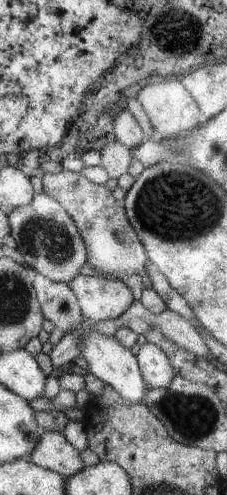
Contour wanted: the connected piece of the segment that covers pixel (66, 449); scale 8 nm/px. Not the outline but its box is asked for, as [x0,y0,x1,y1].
[28,431,84,479]

